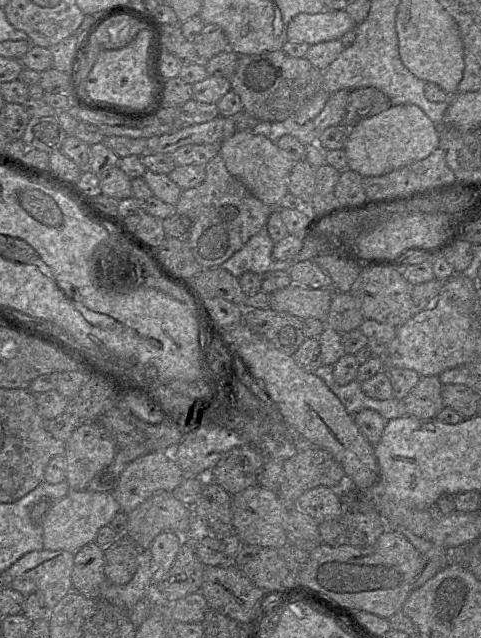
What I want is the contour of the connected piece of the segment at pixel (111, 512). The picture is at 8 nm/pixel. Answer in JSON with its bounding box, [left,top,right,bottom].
[43,490,120,552]

